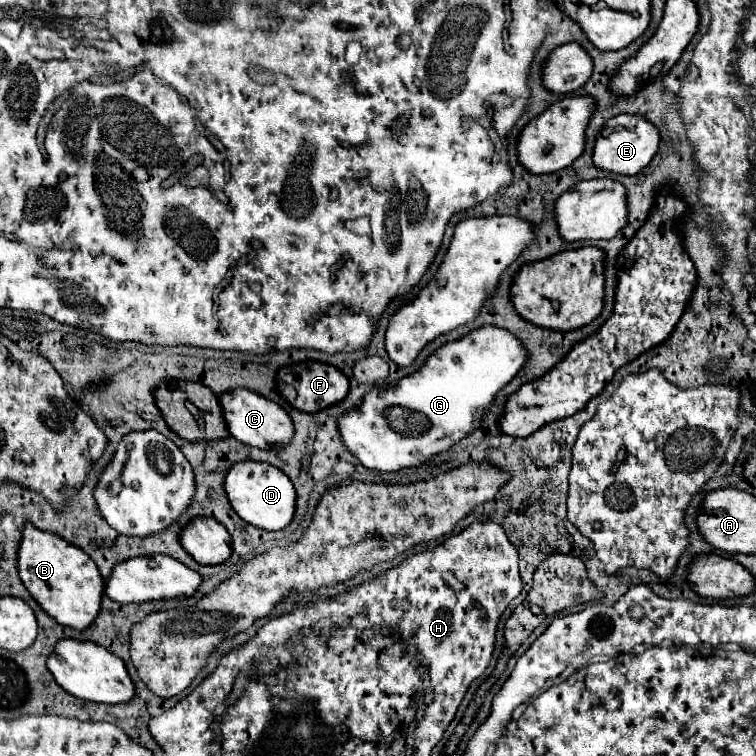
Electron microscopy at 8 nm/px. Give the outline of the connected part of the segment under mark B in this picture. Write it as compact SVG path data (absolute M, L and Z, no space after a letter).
M27 523L19 545L19 577L33 599L59 623L85 631L101 611L105 581L95 561L79 547L59 539L53 533L39 531Z

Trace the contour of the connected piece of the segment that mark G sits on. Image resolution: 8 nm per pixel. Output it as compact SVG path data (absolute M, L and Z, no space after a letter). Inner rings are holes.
M485 325L471 331L463 339L439 347L413 375L387 389L369 391L355 411L339 417L343 443L367 469L417 467L477 431L485 409L527 361L525 343L507 329Z

